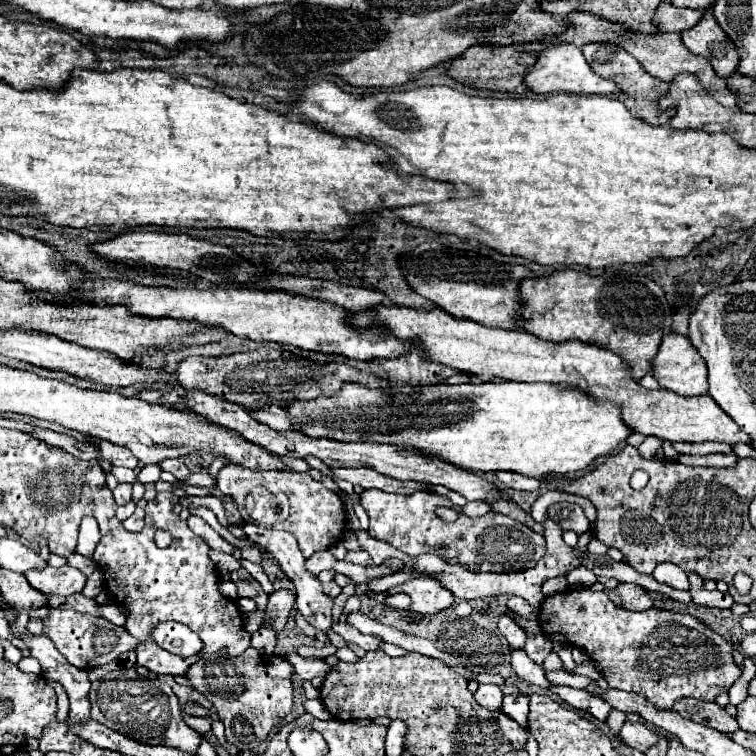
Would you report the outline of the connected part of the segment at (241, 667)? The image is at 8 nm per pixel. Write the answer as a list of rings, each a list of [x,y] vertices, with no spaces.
[[[249,647],[237,657],[229,655],[205,655],[185,673],[191,685],[209,699],[225,725],[225,737],[239,751],[257,751],[267,741],[273,727],[291,713],[293,707],[293,683],[289,679],[273,679],[267,675],[265,659],[255,647]]]

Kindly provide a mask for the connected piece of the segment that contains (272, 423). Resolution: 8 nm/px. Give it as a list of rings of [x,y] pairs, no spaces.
[[[269,407],[269,409],[261,409],[261,411],[251,411],[251,417],[255,417],[259,423],[269,425],[275,431],[295,431],[295,429],[299,429],[299,425],[291,423],[291,419],[287,417],[287,413],[281,407]]]

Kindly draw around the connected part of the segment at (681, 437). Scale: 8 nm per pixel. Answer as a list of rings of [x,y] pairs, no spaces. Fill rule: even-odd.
[[[377,305],[377,309],[353,313],[353,317],[349,319],[357,327],[381,323],[387,325],[389,331],[399,339],[419,339],[431,361],[479,375],[483,381],[489,381],[491,377],[501,377],[527,383],[549,381],[561,385],[577,385],[597,399],[609,399],[621,405],[625,423],[629,423],[633,431],[643,435],[655,435],[671,443],[749,443],[749,435],[743,433],[737,423],[729,415],[725,415],[725,411],[721,411],[721,407],[713,401],[711,395],[681,397],[667,389],[645,389],[637,379],[631,377],[629,365],[621,357],[597,345],[587,345],[581,341],[553,343],[525,333],[523,329],[489,329],[469,319],[455,319],[453,315],[449,317],[443,309],[423,311],[399,305]]]

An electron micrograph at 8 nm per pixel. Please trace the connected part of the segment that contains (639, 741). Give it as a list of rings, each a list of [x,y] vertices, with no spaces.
[[[625,721],[621,725],[619,739],[637,751],[647,751],[657,741],[653,731],[645,723],[631,723],[631,721]]]

